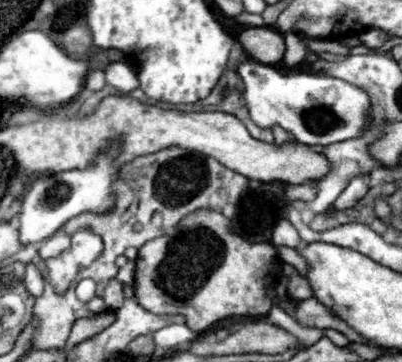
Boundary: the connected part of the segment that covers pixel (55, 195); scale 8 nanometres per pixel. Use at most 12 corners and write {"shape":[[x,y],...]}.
{"shape":[[117,143],[97,167],[33,179],[19,211],[23,243],[83,211],[113,207]]}

